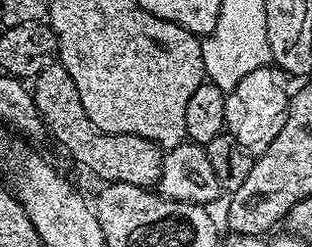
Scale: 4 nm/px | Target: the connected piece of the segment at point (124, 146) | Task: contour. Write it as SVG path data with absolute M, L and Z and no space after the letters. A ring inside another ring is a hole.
M52 62L37 73L32 86L34 105L43 125L82 166L102 179L103 183L124 183L153 189L163 172L164 150L150 139L136 134L108 135L100 132L84 113L83 103L71 75L60 62Z

